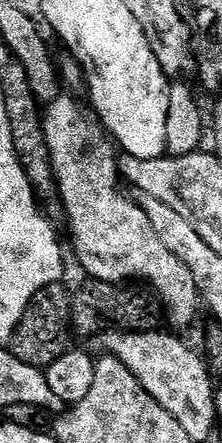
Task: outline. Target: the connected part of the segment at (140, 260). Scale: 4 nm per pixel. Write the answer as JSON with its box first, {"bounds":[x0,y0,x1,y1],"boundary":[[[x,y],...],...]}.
{"bounds":[43,94,199,329],"boundary":[[[69,94],[48,101],[43,112],[43,127],[49,161],[57,179],[57,192],[65,207],[65,220],[73,235],[77,260],[85,267],[84,275],[112,284],[146,280],[150,284],[146,285],[168,313],[168,323],[170,320],[174,329],[191,327],[197,316],[197,304],[199,308],[199,293],[191,270],[163,246],[163,238],[155,234],[151,218],[147,218],[136,199],[128,196],[130,193],[123,187],[119,148],[114,138],[96,115],[87,111],[84,103],[81,105],[65,95]]]}

